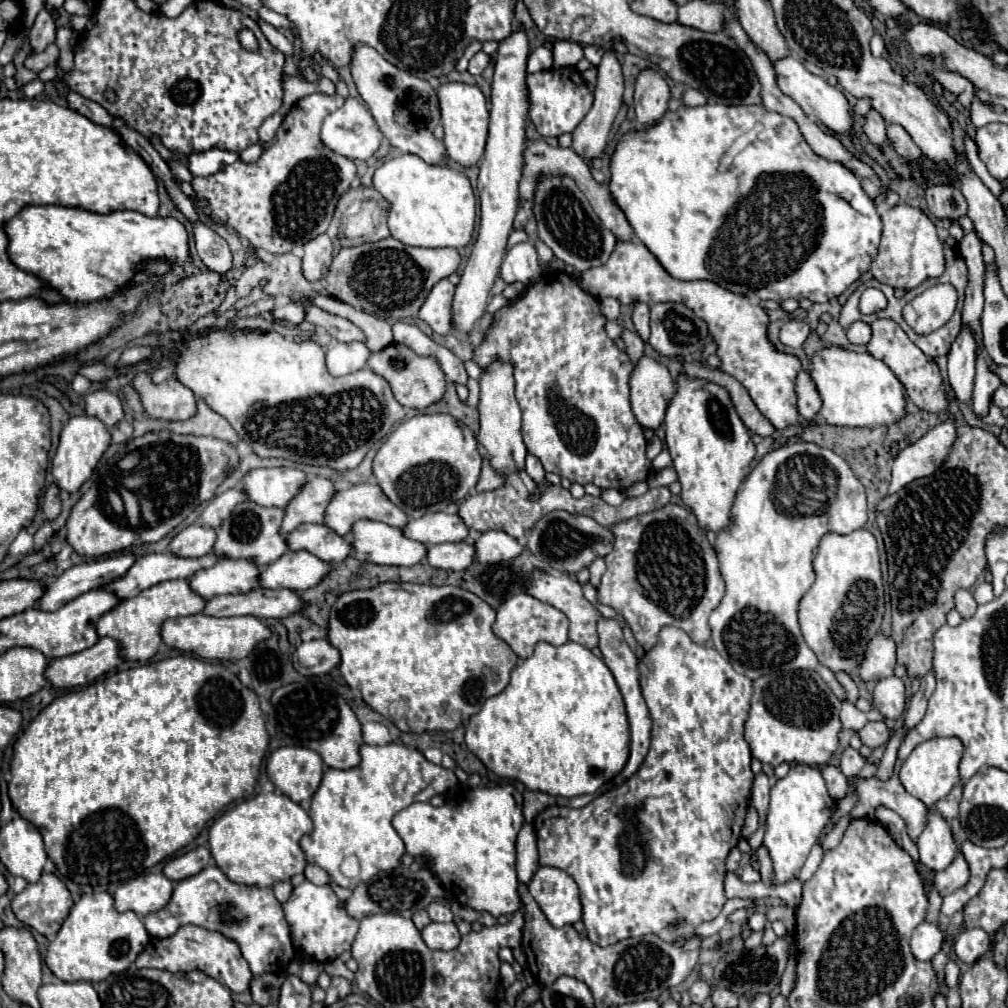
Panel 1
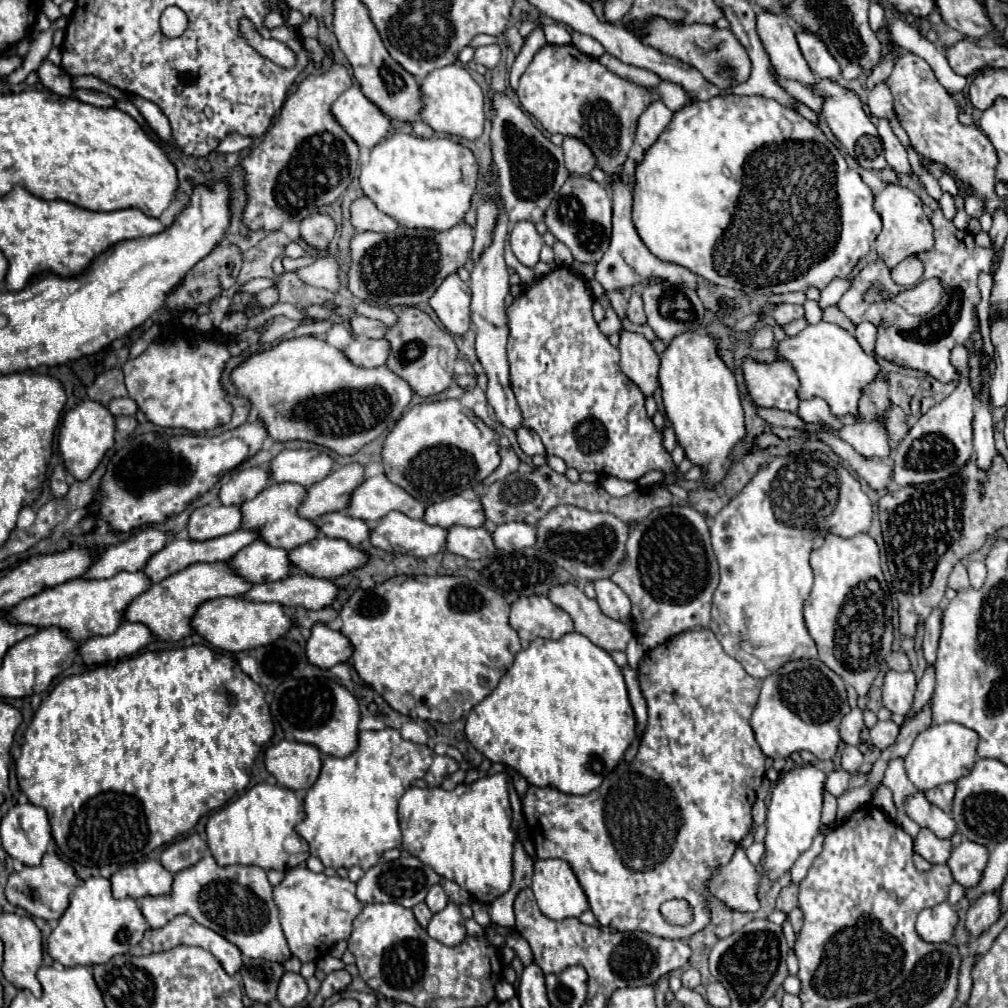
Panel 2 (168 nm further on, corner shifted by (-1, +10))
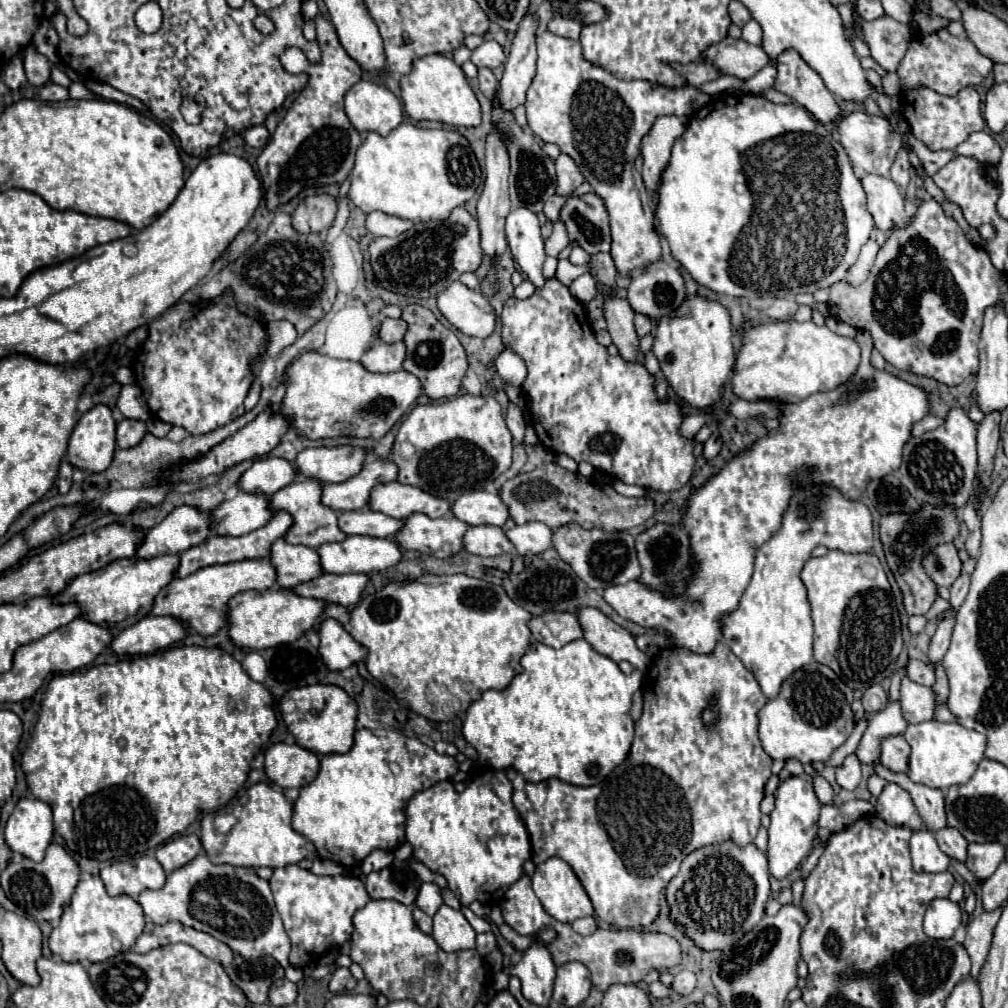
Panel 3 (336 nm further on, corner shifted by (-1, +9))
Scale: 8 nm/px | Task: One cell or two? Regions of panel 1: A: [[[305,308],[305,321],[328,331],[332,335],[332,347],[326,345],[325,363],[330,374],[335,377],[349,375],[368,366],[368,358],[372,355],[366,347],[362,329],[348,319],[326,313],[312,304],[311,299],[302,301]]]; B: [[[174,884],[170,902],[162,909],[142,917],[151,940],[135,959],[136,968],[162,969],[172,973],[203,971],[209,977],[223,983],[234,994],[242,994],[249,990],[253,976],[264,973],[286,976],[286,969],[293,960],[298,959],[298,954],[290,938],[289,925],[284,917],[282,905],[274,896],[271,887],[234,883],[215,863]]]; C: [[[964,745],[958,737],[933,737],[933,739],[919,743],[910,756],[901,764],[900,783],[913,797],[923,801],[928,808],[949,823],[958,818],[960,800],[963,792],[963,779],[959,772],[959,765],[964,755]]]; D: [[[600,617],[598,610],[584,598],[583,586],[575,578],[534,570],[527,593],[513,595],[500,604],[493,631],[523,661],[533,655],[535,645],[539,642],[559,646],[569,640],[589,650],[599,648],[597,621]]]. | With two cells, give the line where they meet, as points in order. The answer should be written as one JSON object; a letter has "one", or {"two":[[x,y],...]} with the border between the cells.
{"A":{"two":[[332,341],[351,342],[358,340],[364,342]]},"B":{"two":[[151,938],[169,936],[183,924],[195,924],[215,930],[237,944],[253,975]]},"C":{"two":[[961,783],[958,783],[942,797],[933,808]]},"D":{"two":[[527,592],[539,600],[551,604],[566,617],[568,622],[567,636],[569,639]]}}

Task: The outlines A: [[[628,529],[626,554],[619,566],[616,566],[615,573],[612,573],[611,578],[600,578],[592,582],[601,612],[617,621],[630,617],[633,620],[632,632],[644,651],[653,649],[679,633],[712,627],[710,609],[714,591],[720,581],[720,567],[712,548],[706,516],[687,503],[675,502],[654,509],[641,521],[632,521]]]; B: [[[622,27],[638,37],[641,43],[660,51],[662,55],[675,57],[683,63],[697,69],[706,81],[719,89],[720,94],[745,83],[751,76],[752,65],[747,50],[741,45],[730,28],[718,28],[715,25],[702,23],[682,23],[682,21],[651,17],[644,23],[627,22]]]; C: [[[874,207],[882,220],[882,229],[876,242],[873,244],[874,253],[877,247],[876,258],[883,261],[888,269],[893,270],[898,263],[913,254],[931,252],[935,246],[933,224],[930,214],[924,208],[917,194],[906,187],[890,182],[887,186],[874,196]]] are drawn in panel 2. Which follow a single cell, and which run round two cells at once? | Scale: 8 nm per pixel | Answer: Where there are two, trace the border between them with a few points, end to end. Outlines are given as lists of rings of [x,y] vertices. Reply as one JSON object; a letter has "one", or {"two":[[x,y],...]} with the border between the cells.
{"A":{"two":[[610,578],[628,598],[630,605],[629,616]]},"B":"one","C":"one"}

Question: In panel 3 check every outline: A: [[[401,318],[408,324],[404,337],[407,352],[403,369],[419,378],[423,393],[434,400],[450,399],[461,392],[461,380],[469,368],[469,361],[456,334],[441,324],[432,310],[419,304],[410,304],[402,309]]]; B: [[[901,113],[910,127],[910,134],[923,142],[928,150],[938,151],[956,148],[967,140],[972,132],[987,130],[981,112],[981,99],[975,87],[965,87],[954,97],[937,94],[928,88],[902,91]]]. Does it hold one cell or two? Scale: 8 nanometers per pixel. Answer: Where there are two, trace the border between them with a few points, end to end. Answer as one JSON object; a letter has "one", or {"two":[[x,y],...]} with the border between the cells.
{"A":"one","B":"one"}

